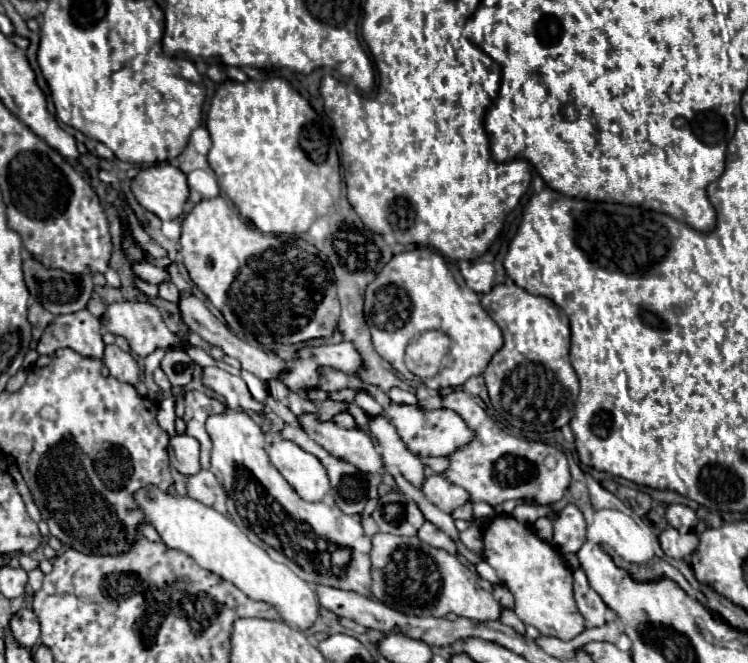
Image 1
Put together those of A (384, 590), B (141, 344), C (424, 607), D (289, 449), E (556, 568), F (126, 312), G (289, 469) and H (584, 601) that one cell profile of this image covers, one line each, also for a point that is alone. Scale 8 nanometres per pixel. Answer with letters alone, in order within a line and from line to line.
A C
B F
D G
E
H

